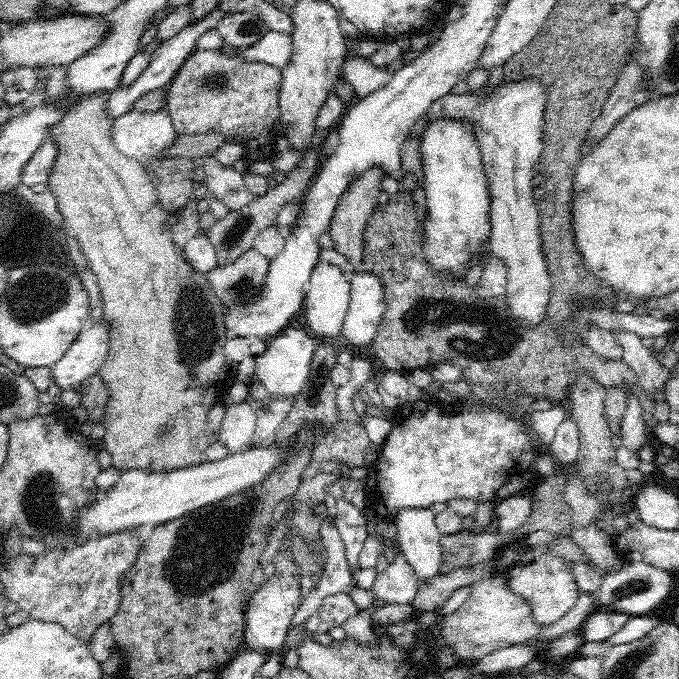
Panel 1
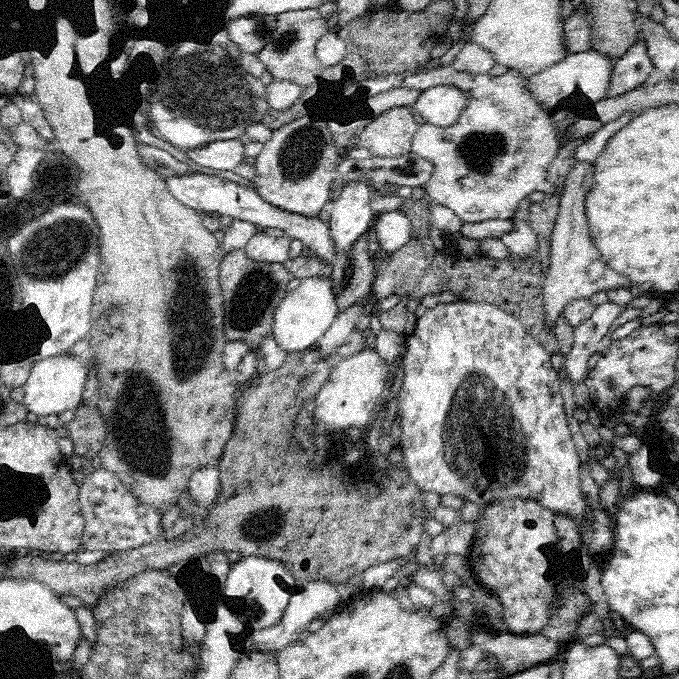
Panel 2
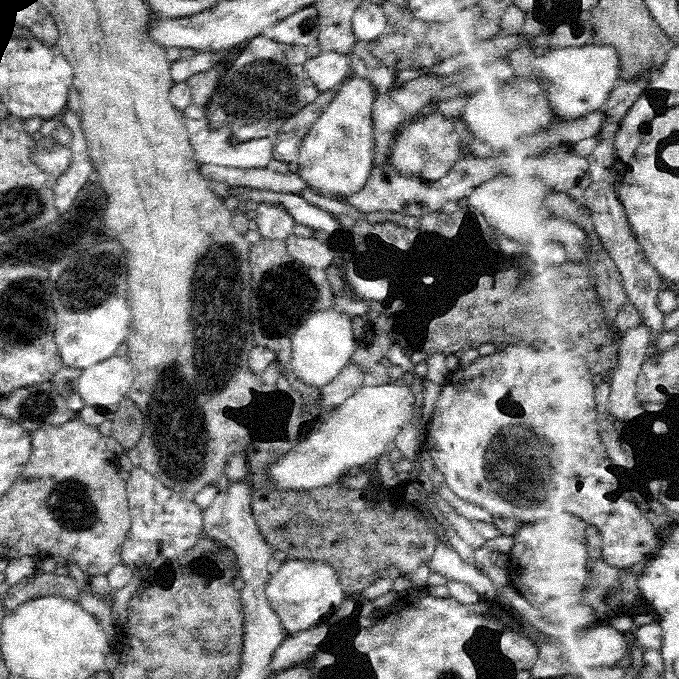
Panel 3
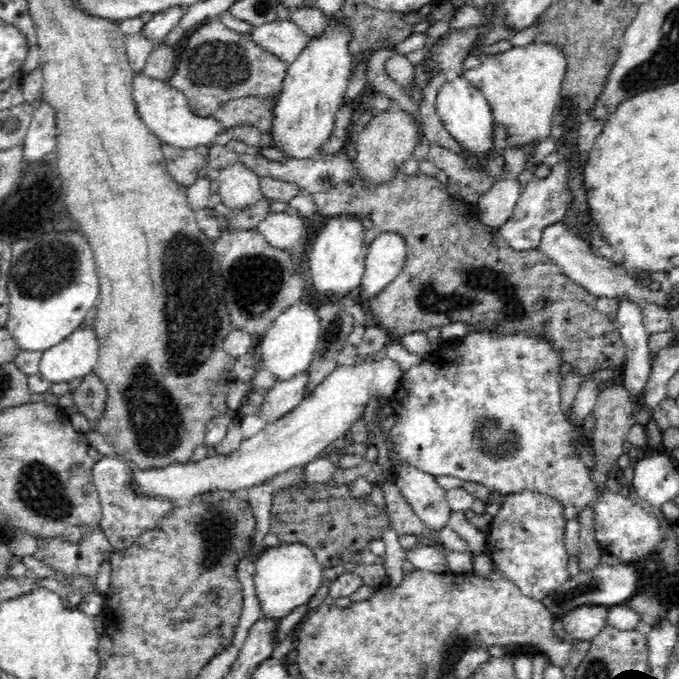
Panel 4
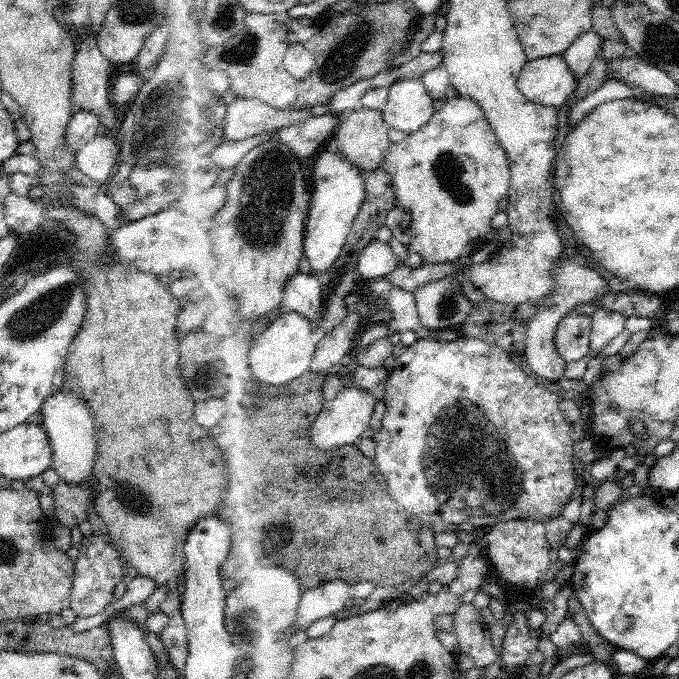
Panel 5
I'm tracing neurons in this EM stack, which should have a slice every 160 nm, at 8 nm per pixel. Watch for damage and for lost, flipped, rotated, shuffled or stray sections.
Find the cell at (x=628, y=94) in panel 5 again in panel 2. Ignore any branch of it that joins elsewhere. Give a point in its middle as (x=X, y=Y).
(x=588, y=153)

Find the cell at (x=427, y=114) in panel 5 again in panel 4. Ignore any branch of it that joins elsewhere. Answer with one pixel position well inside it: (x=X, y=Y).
(x=465, y=111)

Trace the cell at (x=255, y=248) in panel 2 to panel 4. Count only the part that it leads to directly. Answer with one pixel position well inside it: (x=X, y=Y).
(x=282, y=231)

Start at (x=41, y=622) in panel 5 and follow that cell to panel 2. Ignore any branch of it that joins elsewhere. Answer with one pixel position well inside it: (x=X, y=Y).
(x=323, y=522)

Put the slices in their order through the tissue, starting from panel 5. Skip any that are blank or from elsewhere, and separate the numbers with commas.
5, 2, 3, 4, 1

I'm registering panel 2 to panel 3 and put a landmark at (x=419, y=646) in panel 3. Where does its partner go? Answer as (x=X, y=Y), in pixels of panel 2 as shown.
(x=363, y=654)

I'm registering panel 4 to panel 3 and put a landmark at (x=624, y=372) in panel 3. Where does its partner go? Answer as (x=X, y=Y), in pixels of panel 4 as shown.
(x=603, y=349)

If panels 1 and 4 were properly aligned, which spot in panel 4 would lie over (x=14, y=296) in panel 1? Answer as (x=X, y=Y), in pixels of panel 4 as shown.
(x=19, y=276)

